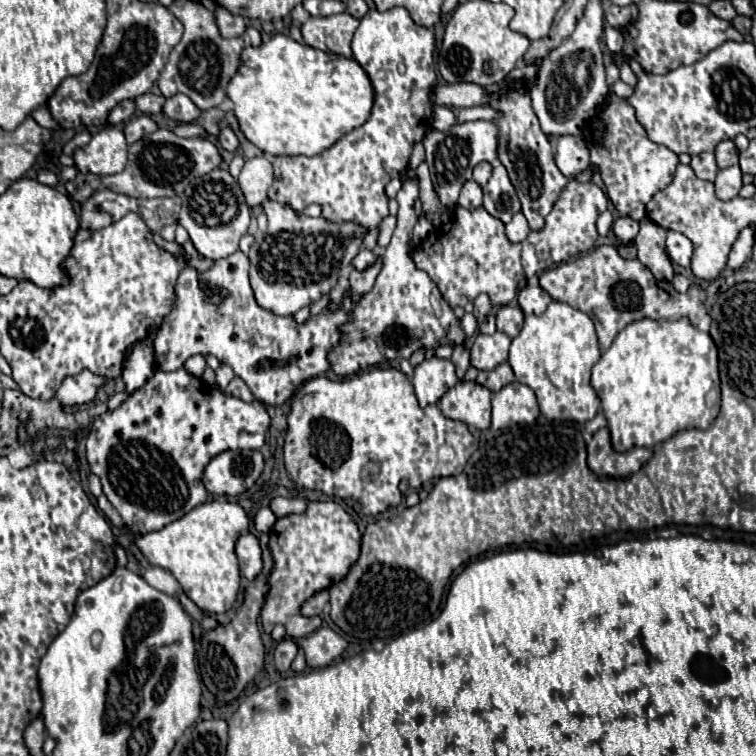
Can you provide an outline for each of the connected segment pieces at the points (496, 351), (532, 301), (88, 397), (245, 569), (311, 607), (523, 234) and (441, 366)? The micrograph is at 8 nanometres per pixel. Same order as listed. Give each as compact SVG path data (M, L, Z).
M495 332L493 336L489 336L489 334L477 334L475 340L473 340L473 346L471 346L471 364L477 366L479 370L493 370L497 364L507 360L509 344L511 344L511 338L505 332Z
M525 286L519 292L519 306L525 314L543 314L553 298L541 286Z
M83 370L81 374L65 378L61 388L57 390L57 398L63 406L81 406L95 398L95 392L105 384L105 378Z
M241 534L235 542L235 552L239 558L241 572L247 580L253 580L261 572L261 548L255 534Z
M322 590L313 596L313 598L309 598L301 607L301 614L307 617L317 616L317 614L321 614L324 607L329 602L329 590Z
M521 212L515 214L515 216L511 218L511 222L507 224L507 238L509 238L511 242L521 242L521 240L525 240L529 232L531 232L531 228L529 228L529 224L527 224L527 218L525 218Z
M425 358L413 372L413 388L419 400L419 406L435 404L451 386L455 386L455 366L447 358Z

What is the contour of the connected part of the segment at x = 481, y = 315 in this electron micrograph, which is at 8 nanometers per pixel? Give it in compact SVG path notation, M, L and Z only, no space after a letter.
M479 294L479 296L473 300L473 304L475 304L473 314L475 314L475 318L477 318L479 322L483 322L483 320L485 320L485 316L493 310L491 300L489 300L489 296L487 296L487 294Z

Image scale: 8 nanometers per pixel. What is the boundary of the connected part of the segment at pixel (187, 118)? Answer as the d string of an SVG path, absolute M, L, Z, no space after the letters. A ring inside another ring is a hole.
M175 94L167 98L163 104L163 112L175 122L195 122L201 114L201 110L185 94Z

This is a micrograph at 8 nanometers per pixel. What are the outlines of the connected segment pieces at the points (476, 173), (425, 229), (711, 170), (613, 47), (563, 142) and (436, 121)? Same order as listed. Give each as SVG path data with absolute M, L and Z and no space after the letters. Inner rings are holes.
M481 162L481 164L477 164L475 170L473 170L473 180L479 182L481 186L485 186L485 182L491 178L491 172L493 172L491 164L489 164L489 162Z
M421 216L419 220L417 220L417 224L415 224L415 228L413 228L413 242L415 244L419 244L427 234L429 234L429 230L431 230L431 222L425 218L425 216Z
M705 152L705 154L693 156L691 168L695 170L697 178L701 178L701 180L711 180L711 182L715 180L715 176L717 176L717 172L719 172L713 152Z
M605 26L605 44L607 44L607 48L611 50L611 54L615 54L617 58L621 56L621 46L623 46L623 36L621 36L621 32L617 30L617 28L613 28L613 26Z
M561 136L555 140L555 164L563 176L577 178L591 168L589 148L583 136Z
M437 106L433 110L433 128L437 128L437 130L449 130L455 122L457 122L457 118L455 118L455 114L449 108Z

